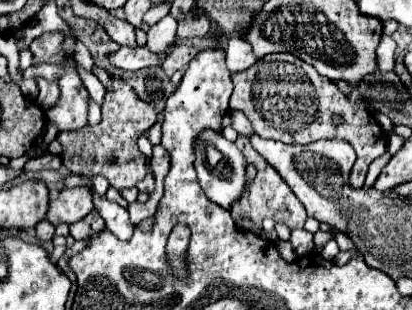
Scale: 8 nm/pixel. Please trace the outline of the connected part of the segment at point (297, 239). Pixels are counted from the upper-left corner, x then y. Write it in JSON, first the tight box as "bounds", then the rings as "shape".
{"bounds":[290,228,314,256],"shape":[[[302,228],[292,230],[292,234],[290,234],[290,244],[292,244],[296,256],[306,256],[306,254],[310,254],[310,252],[314,250],[312,234],[306,232],[306,230],[302,230]]]}

